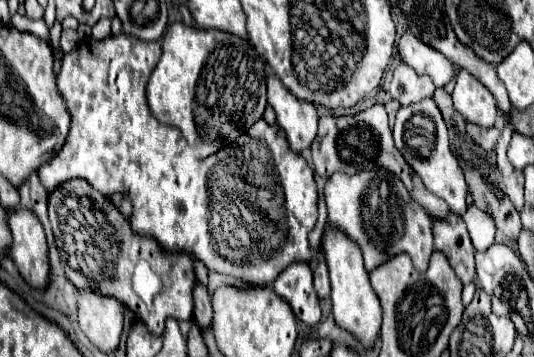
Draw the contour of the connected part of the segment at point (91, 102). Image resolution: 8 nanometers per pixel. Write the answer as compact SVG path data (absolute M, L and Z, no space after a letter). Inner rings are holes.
M129 34L109 36L101 42L89 38L89 40L79 42L79 46L73 52L63 56L63 68L57 76L57 84L59 84L59 90L61 90L65 102L67 102L69 112L71 112L71 130L69 130L69 136L67 136L67 142L65 142L63 150L39 168L41 184L51 192L53 188L65 184L67 180L83 178L97 192L101 192L105 196L111 196L113 192L125 192L125 194L131 196L131 202L133 202L133 230L135 232L139 232L143 236L151 236L153 240L157 240L159 248L165 250L165 252L187 252L187 254L195 256L197 260L201 260L211 272L225 272L225 274L231 274L231 276L235 276L243 282L249 282L253 286L271 286L273 280L277 278L277 274L281 270L285 270L289 264L293 264L293 262L311 262L315 258L315 252L311 250L307 236L317 224L317 188L315 188L313 170L309 168L309 164L297 152L293 152L289 148L287 138L281 132L281 128L269 126L265 120L257 120L257 124L253 124L253 128L245 130L241 134L241 144L237 144L237 140L235 140L233 144L221 148L219 152L215 152L213 156L209 156L205 160L197 160L197 158L191 156L191 152L183 152L181 142L177 140L177 134L167 134L167 126L157 122L155 116L151 114L149 106L147 106L145 86L147 86L149 74L153 72L153 68L157 64L157 58L161 58L161 42L141 42L141 40L135 40ZM207 176L209 176L209 182L213 184L211 188L207 188Z

